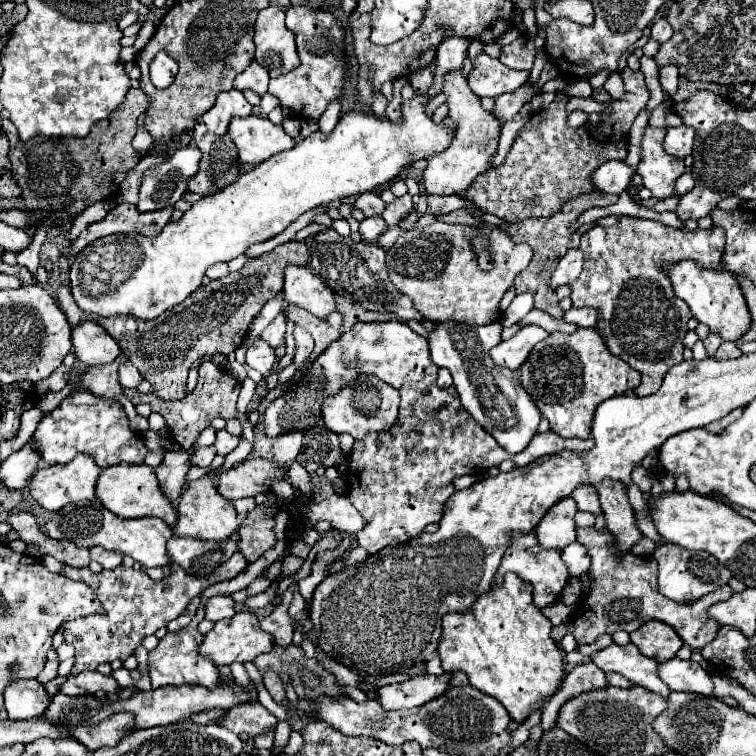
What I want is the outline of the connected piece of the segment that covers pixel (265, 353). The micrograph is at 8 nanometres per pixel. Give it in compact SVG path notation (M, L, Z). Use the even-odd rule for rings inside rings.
M256 339L246 351L246 363L262 375L268 375L276 363L276 353L270 345L266 345L266 341Z

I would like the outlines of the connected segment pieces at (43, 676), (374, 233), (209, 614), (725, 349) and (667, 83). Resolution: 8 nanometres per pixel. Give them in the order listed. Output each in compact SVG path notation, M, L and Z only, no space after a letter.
M47 660L43 670L40 675L37 677L37 681L42 684L46 684L47 682L55 679L58 676L58 666L60 661L58 660Z
M366 217L362 223L360 223L360 235L364 241L376 241L378 235L382 235L386 231L386 221L382 217Z
M216 595L206 603L206 619L208 621L220 621L220 619L230 619L234 615L234 601L230 595Z
M722 343L720 349L716 351L716 357L718 359L736 359L740 355L742 355L742 351L734 343Z
M674 65L662 67L660 69L660 83L672 95L676 91L676 85L678 85L678 67L674 67Z

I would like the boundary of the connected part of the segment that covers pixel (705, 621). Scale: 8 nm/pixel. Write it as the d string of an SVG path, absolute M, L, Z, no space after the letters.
M576 527L576 533L578 533L578 543L582 543L588 549L588 555L592 557L592 567L590 567L592 581L590 581L588 593L584 593L580 597L580 603L574 609L572 617L562 625L552 627L550 637L556 643L560 643L566 633L572 633L578 645L594 643L596 637L602 633L612 635L620 629L632 633L650 619L658 619L658 621L672 625L676 629L676 633L680 635L680 639L694 651L700 651L704 645L708 645L716 637L720 625L708 617L706 609L732 595L732 589L728 585L704 595L702 599L698 599L694 603L674 603L674 601L666 599L664 595L660 595L660 591L656 587L658 567L654 563L654 557L638 557L638 555L630 553L630 555L626 555L626 559L622 559L622 563L614 563L614 557L610 555L610 549L608 549L610 535L606 535L604 529Z

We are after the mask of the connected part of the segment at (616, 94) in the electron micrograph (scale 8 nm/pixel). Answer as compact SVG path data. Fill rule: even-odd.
M614 71L608 81L606 81L606 91L612 95L612 99L622 99L624 95L624 87L622 87L622 77L618 71Z

